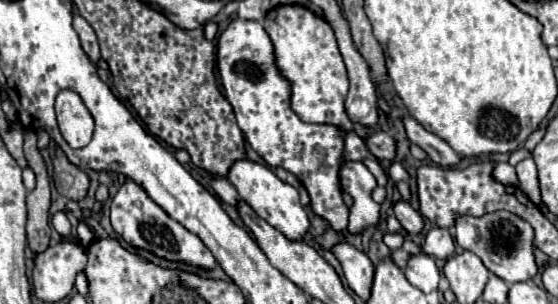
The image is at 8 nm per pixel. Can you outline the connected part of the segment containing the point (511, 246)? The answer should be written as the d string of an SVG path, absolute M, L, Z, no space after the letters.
M499 210L493 214L485 214L481 218L457 216L455 226L453 226L453 236L463 250L477 254L483 260L483 264L487 266L487 270L493 272L495 276L499 276L501 280L505 280L507 284L525 282L537 274L537 264L535 264L535 258L531 252L533 250L531 226L527 222L519 220L519 216L515 216L511 212Z

